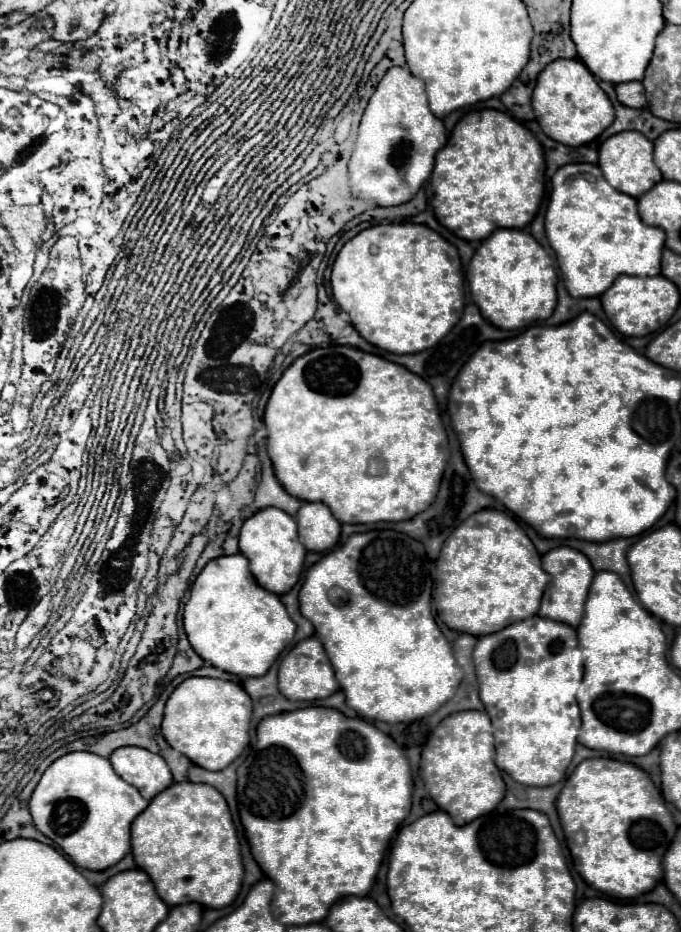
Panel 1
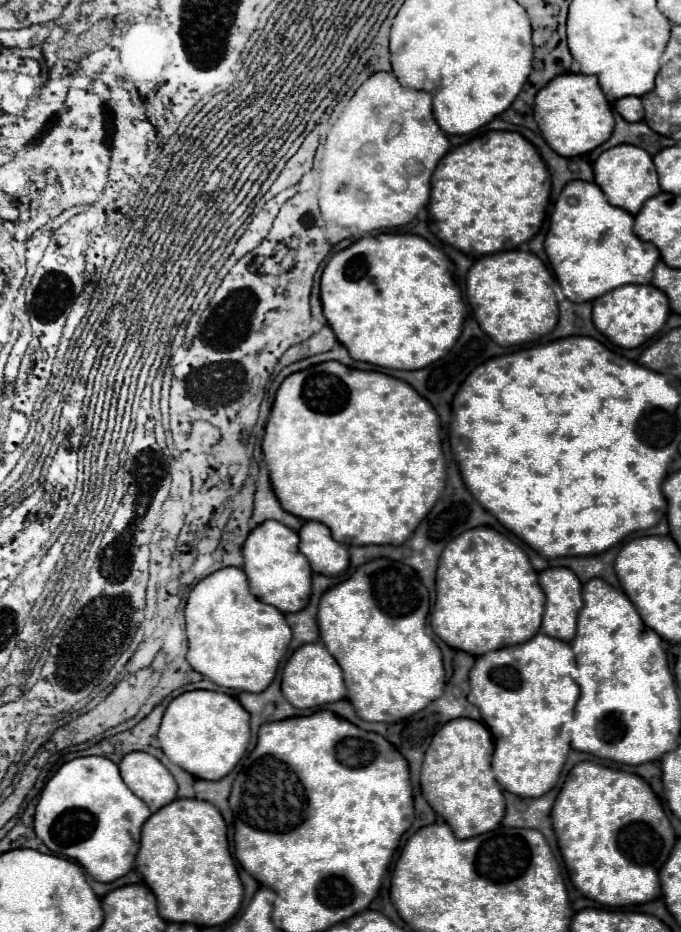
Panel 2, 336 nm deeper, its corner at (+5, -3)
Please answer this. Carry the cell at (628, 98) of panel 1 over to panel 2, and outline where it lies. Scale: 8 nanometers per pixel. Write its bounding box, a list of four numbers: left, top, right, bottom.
[614,96,644,122]

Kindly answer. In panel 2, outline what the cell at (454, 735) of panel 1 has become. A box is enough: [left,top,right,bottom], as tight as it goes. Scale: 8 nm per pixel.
[420,718,506,840]

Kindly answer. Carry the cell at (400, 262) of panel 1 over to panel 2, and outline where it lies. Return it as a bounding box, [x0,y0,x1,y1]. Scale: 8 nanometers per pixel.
[320,234,467,370]

